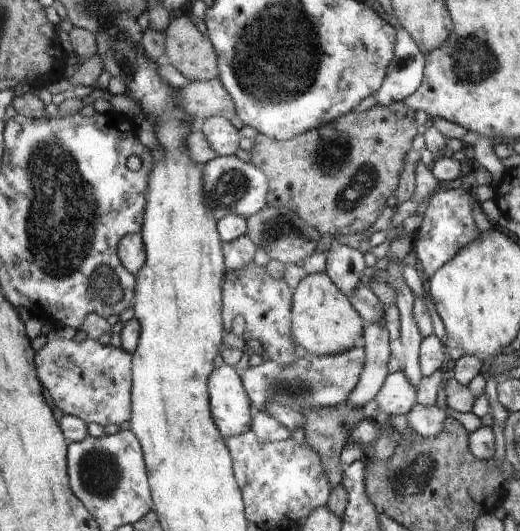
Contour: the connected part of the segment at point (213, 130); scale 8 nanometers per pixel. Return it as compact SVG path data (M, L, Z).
M210 116L200 121L199 129L206 136L208 144L212 144L210 148L214 148L218 157L236 154L241 136L227 118Z

